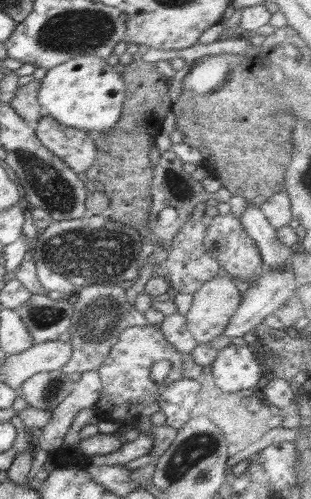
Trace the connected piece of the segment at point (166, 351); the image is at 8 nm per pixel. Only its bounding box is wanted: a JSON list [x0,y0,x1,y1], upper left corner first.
[95,326,184,427]

